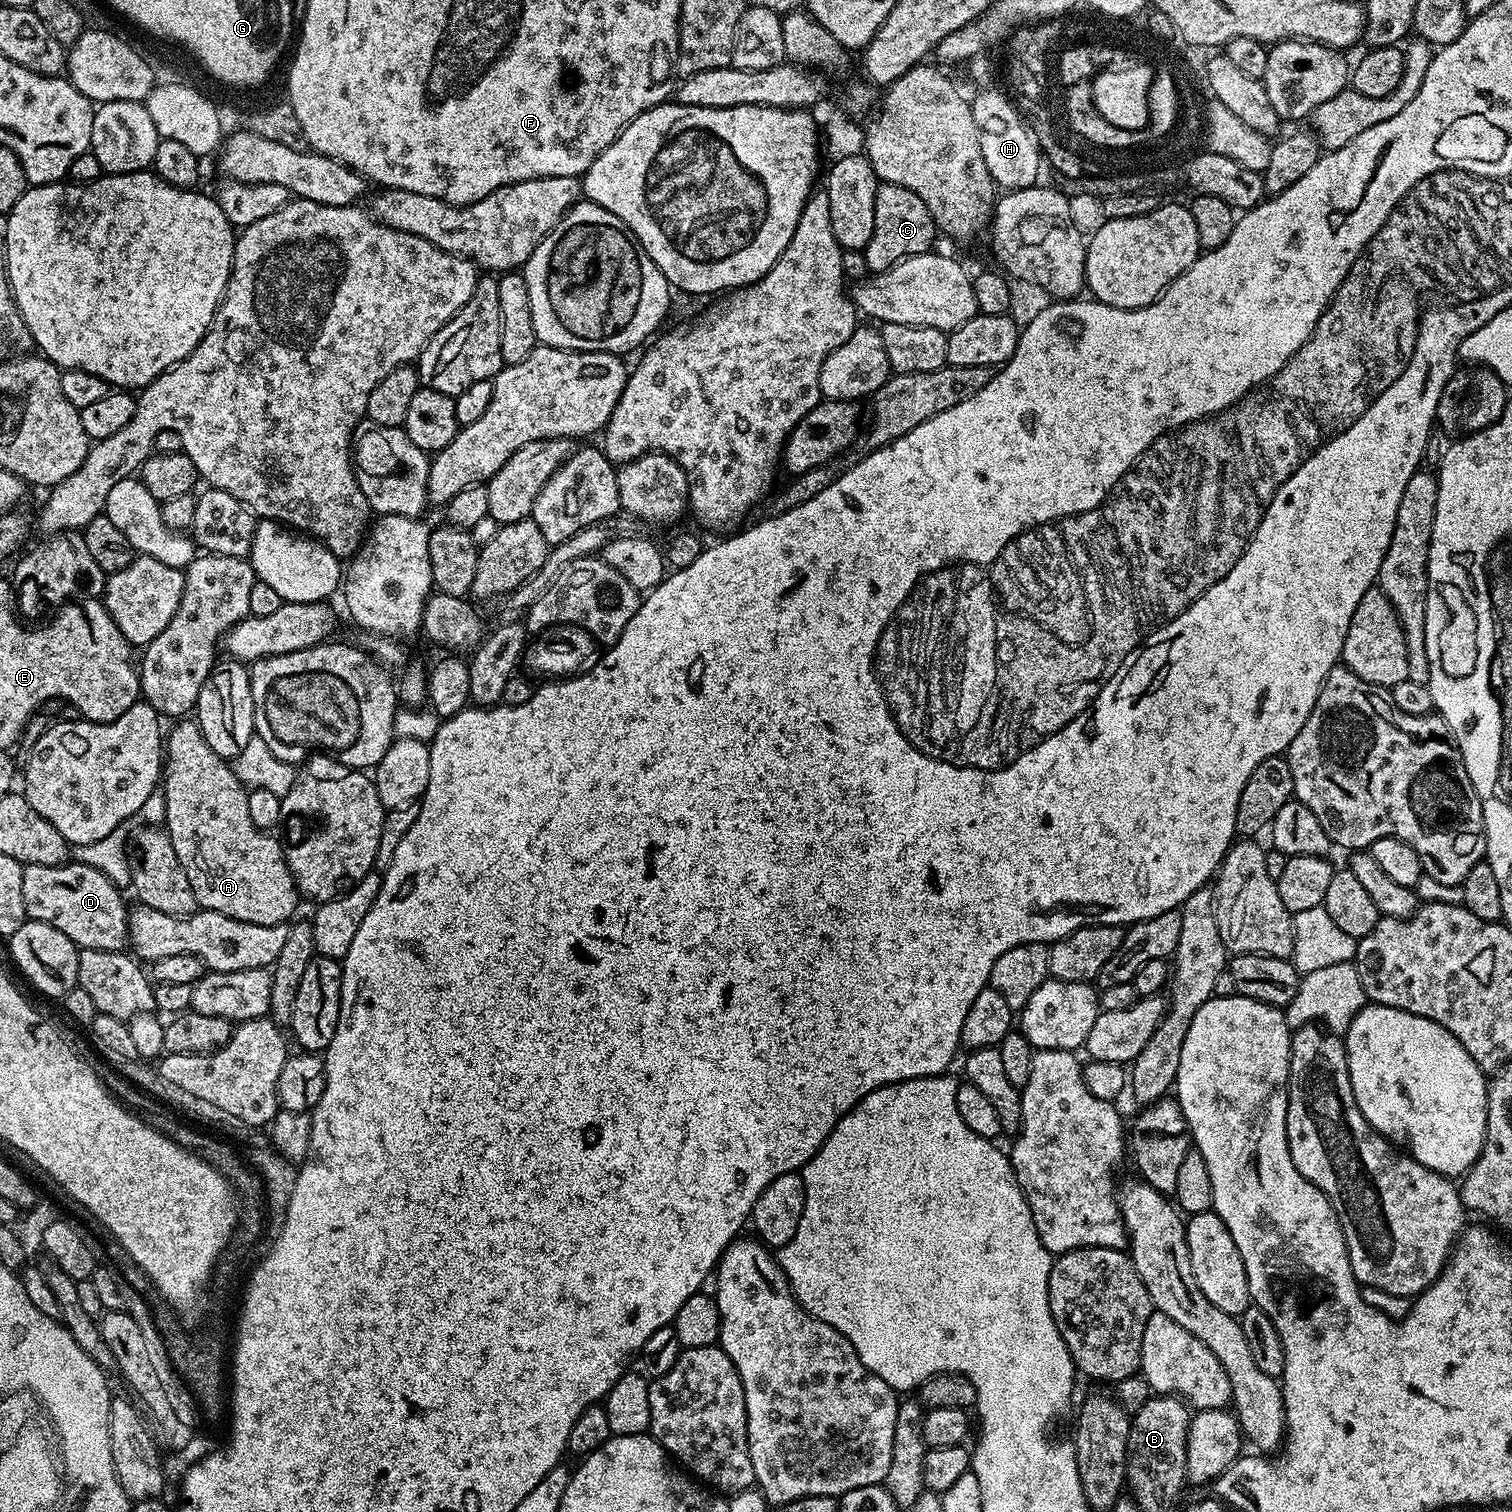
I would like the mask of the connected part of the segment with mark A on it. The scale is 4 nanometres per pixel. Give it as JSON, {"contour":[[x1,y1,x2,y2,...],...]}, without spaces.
{"contour":[[180,718,173,724,176,725,172,733,166,736,166,759,162,764,162,824,174,846,174,854,178,854,178,862,182,862,182,870,186,870,186,878,190,878,190,890,194,890,197,905,203,911,226,914,226,918,258,926,291,921,297,915,296,903,301,903,302,897,284,855,283,843,277,837,275,840,271,831,250,822,249,789,236,777,233,765,210,750,210,742,206,742,195,719]]}

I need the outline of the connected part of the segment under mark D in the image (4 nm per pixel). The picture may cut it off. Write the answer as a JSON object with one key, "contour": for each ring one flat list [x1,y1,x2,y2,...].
{"contour":[[69,862,59,864,58,866,38,866,37,864,23,865,24,873,22,874,22,902,24,903,24,914,27,919,37,920,38,922,46,922,50,926,54,926,54,930,62,930,62,934,66,934,66,938,70,938,70,942,74,942,76,947,89,948,90,950,102,950,103,952,119,952,128,944,128,914,129,905,124,905,124,900,120,897,121,889,114,882,110,882,110,878,106,878,106,874,102,874,102,870,94,870,94,866,82,864,79,862]]}

